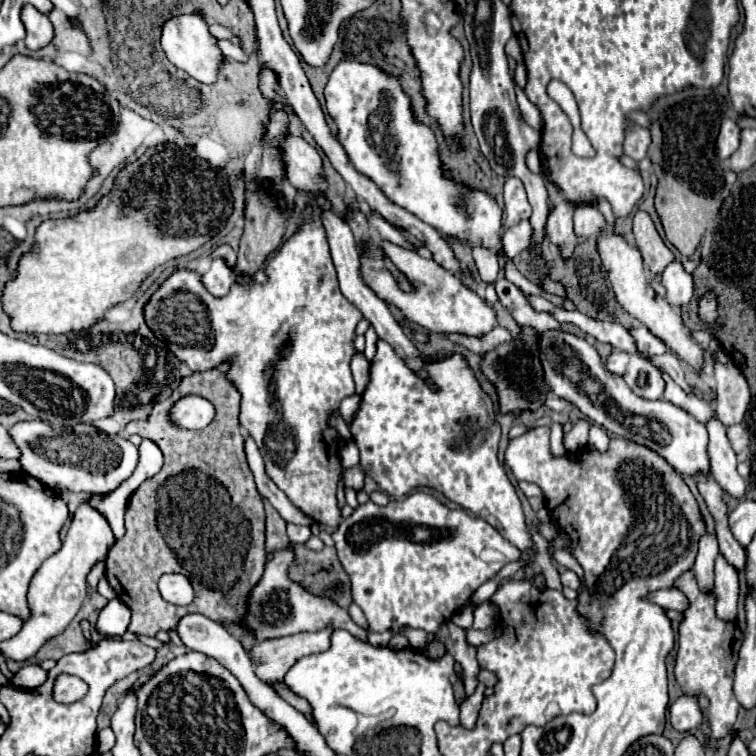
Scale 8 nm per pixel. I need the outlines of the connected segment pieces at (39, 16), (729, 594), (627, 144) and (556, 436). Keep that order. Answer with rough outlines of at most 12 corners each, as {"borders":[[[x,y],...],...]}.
{"borders":[[[22,8],[26,26],[24,42],[40,50],[52,40],[48,16],[32,8]],[[718,554],[714,562],[716,614],[736,618],[738,574]],[[628,124],[624,154],[642,160],[650,144],[650,132]],[[552,424],[550,454],[562,458],[566,454],[560,424]]]}

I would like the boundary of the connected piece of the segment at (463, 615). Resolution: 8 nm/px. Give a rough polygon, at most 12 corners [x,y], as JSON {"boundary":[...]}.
{"boundary":[[462,607],[451,621],[464,629],[473,624],[473,608]]}

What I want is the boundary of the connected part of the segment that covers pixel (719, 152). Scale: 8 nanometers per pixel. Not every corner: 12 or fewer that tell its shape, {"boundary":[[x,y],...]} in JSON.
{"boundary":[[724,118],[716,138],[716,158],[726,160],[740,146],[740,128]]}

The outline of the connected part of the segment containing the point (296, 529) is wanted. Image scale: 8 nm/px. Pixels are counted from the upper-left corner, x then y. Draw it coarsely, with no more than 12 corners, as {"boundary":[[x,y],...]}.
{"boundary":[[288,524],[286,534],[292,542],[304,544],[312,536],[308,526]]}

